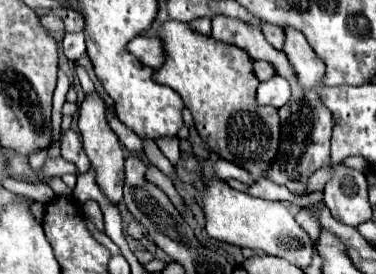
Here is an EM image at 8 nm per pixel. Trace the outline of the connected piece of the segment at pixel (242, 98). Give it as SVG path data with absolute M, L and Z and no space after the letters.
M166 21L160 27L158 37L164 45L164 65L154 71L154 81L160 85L172 87L184 101L184 105L192 111L196 129L200 137L226 161L232 161L246 171L254 175L254 179L260 179L264 175L264 169L272 163L272 157L276 157L276 149L280 143L280 121L278 111L274 107L260 107L256 103L256 87L258 79L254 75L254 61L252 57L234 45L228 45L224 41L216 41L214 37L200 35L194 31L188 23L182 21Z

